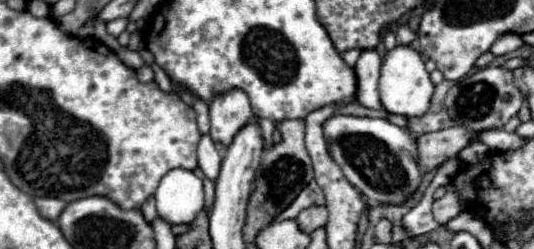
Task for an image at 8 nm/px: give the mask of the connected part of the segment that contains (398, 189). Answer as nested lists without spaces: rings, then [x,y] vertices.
[[[339,113],[325,121],[323,129],[331,157],[339,163],[349,183],[371,201],[383,205],[403,205],[419,189],[423,171],[419,171],[419,153],[415,147],[415,137],[409,129],[397,127],[387,119],[353,117]]]

